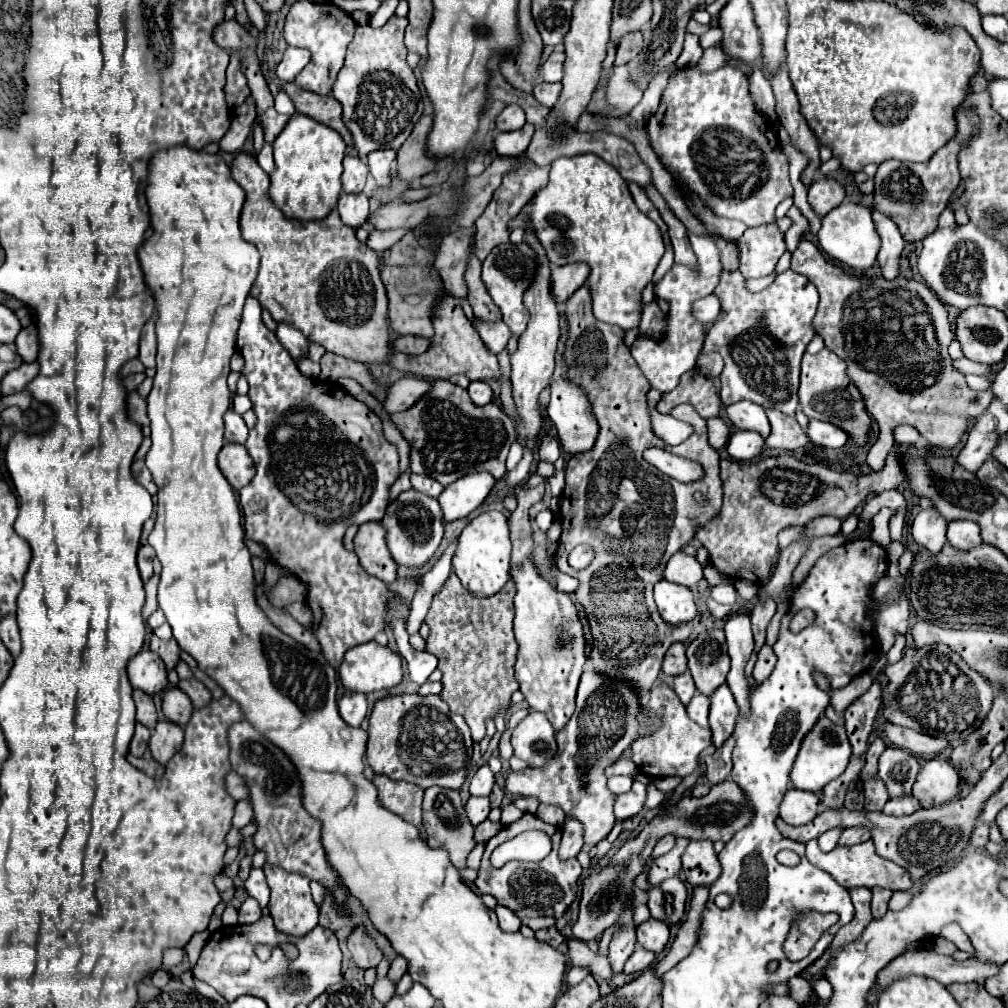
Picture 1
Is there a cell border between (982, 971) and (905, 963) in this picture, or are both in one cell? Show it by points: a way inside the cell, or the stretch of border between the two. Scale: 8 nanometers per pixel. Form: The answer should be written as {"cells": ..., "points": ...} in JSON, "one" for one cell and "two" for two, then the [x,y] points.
{"cells":"one","points":[[944,966]]}

